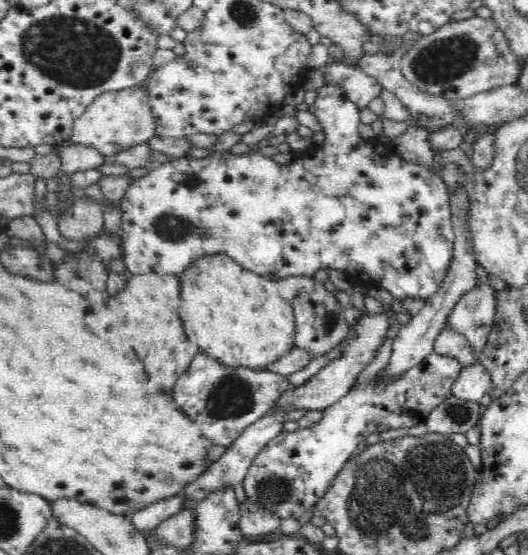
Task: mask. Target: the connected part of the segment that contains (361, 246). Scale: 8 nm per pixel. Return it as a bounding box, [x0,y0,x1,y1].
[118,80,455,301]

